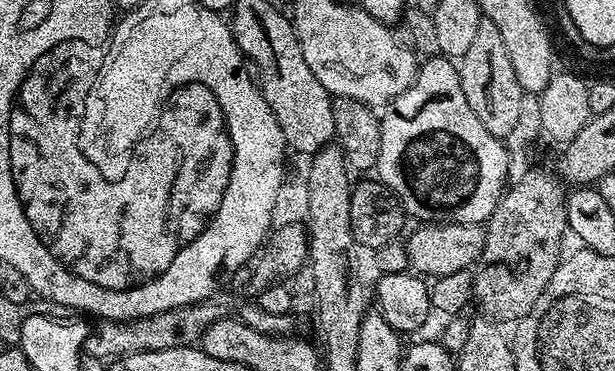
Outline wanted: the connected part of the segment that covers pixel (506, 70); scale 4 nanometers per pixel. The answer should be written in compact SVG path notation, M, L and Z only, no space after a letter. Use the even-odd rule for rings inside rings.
M481 16L478 32L466 55L458 58L462 95L466 95L466 103L470 103L470 111L482 119L482 127L490 131L490 135L506 139L517 124L518 111L525 92L518 83L518 75L514 75L514 63L510 63L510 51L506 51L506 42L498 27L490 23L490 19Z

